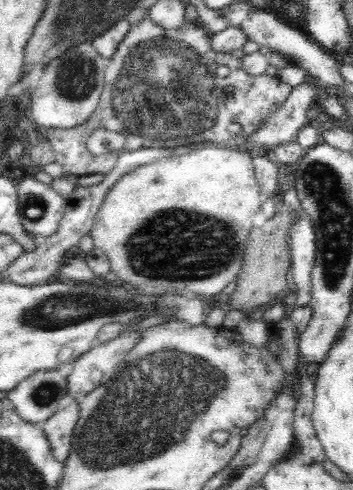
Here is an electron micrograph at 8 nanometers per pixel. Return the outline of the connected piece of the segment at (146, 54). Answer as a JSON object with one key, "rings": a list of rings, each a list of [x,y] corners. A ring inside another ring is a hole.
{"rings":[[[146,17],[146,19],[142,20],[135,26],[131,27],[131,31],[128,33],[128,36],[118,45],[118,49],[116,49],[116,53],[114,53],[114,57],[112,59],[106,61],[105,64],[105,86],[102,91],[102,95],[100,97],[99,105],[96,107],[94,113],[92,113],[90,119],[88,121],[82,123],[82,125],[78,125],[73,127],[72,129],[48,129],[44,130],[45,138],[50,141],[53,151],[55,153],[55,162],[60,165],[63,174],[65,174],[68,178],[75,179],[78,177],[83,177],[86,175],[94,175],[94,174],[102,174],[106,175],[110,173],[116,164],[117,159],[122,155],[122,153],[130,153],[130,151],[136,151],[136,149],[148,149],[154,147],[186,147],[186,145],[194,145],[194,143],[228,143],[231,147],[237,147],[238,144],[243,144],[245,137],[250,135],[250,132],[258,125],[261,124],[268,114],[271,111],[276,111],[278,106],[286,99],[286,96],[290,93],[291,86],[282,83],[277,76],[270,77],[265,73],[262,75],[256,75],[256,77],[252,77],[248,75],[242,67],[241,59],[236,58],[233,55],[224,55],[223,53],[214,53],[209,46],[208,35],[201,27],[198,27],[194,24],[184,23],[182,25],[182,30],[166,32],[166,30],[158,27],[155,23],[151,22],[151,19]],[[226,85],[233,85],[235,87],[235,96],[231,98],[226,98],[222,95],[222,88]],[[232,123],[238,123],[240,125],[240,131],[238,133],[234,133],[228,130],[228,126],[232,125]],[[96,128],[106,128],[110,131],[119,133],[123,135],[126,139],[126,143],[115,152],[110,152],[102,155],[91,155],[88,153],[86,149],[86,140],[87,137],[92,133],[93,129]]]}

